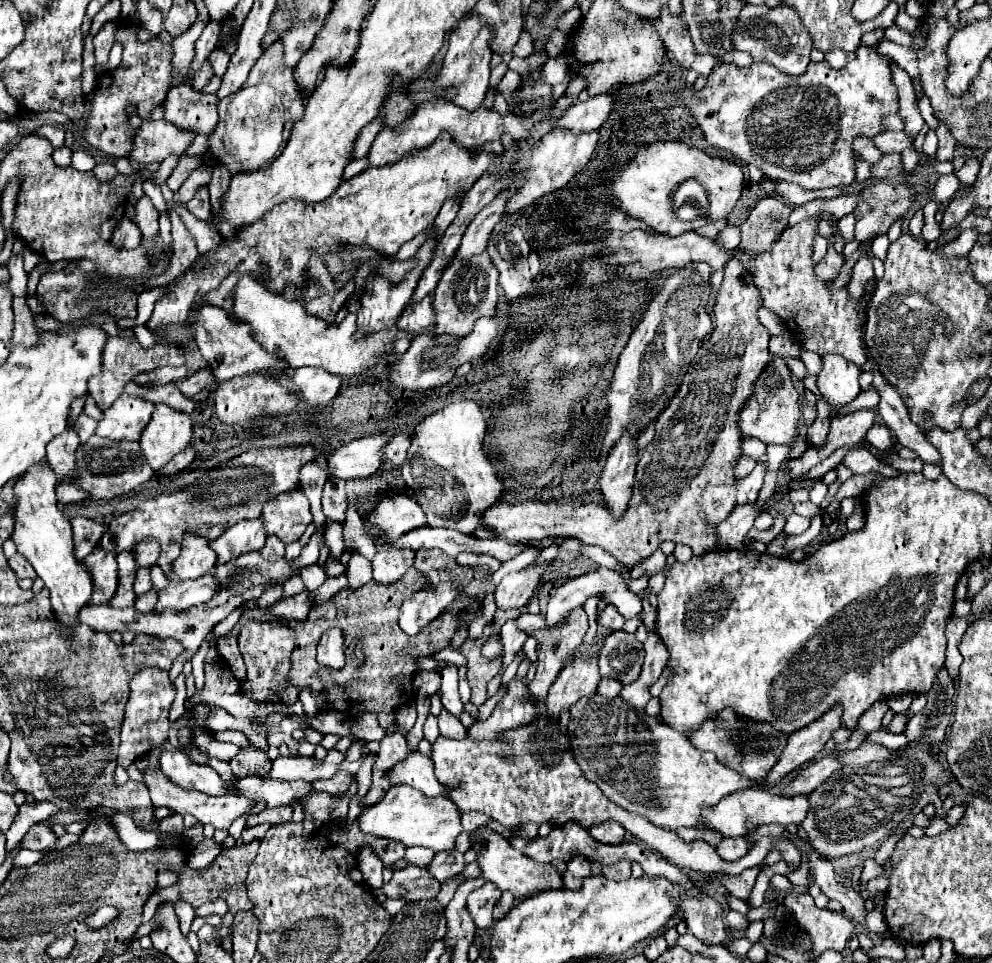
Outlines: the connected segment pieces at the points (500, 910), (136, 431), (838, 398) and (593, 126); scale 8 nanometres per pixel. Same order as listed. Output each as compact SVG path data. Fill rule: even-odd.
M504 893L502 895L502 899L496 903L496 907L494 907L494 919L498 921L498 919L502 919L506 913L508 913L508 909L512 909L512 905L514 905L514 897L510 895L510 893Z
M120 395L112 407L104 411L102 421L98 421L96 435L108 437L112 441L140 441L144 427L150 423L156 405L138 397Z
M824 355L824 369L818 375L818 389L834 411L840 411L860 395L860 367L840 355Z
M612 93L590 97L584 103L578 101L560 119L558 127L568 127L572 131L596 131L610 119L614 103L616 103L616 97L612 97Z

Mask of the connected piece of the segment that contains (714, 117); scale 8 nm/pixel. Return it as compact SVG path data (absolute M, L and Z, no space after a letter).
M862 43L856 49L854 61L850 61L844 69L834 69L826 61L820 61L810 63L804 75L794 77L780 73L768 63L752 63L750 67L716 65L708 75L704 89L694 91L694 85L684 85L660 95L666 109L684 105L688 115L698 121L712 147L732 153L744 165L760 167L762 173L774 181L790 181L804 189L826 189L856 181L856 151L852 141L856 137L872 139L874 135L884 133L884 117L898 113L900 97L898 87L892 81L892 63L894 59L884 57L876 51L876 47Z

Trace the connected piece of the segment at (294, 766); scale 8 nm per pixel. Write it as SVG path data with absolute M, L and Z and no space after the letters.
M332 749L328 751L326 759L318 761L318 759L306 759L306 757L278 757L272 765L272 771L268 773L268 777L272 779L280 779L280 781L296 781L296 779L304 779L304 781L316 781L316 779L328 779L332 777L340 763L344 761L344 753Z

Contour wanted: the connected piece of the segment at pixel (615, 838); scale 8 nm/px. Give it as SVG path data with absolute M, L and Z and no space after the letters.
M606 821L604 825L596 825L596 829L590 829L590 833L592 833L592 839L606 845L620 845L626 835L624 827L616 821Z

